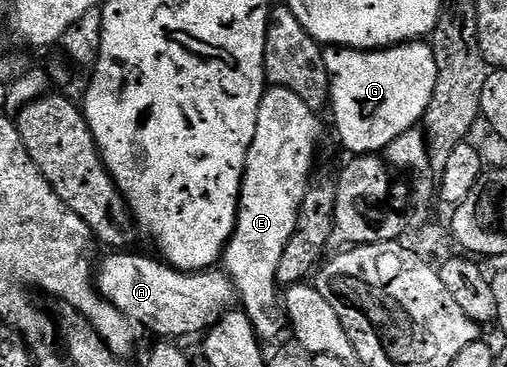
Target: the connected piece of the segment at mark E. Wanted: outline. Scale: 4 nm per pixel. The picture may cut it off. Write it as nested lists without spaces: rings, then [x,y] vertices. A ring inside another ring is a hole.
[[[266,88],[259,103],[255,139],[251,139],[245,160],[237,225],[223,254],[223,269],[233,280],[240,308],[249,316],[258,337],[265,343],[280,331],[281,325],[283,329],[283,313],[278,298],[277,301],[273,298],[273,289],[277,285],[279,258],[283,256],[283,247],[287,247],[287,239],[291,239],[295,231],[303,195],[314,176],[313,156],[321,137],[321,121],[317,117],[320,116],[307,107],[295,91]]]

